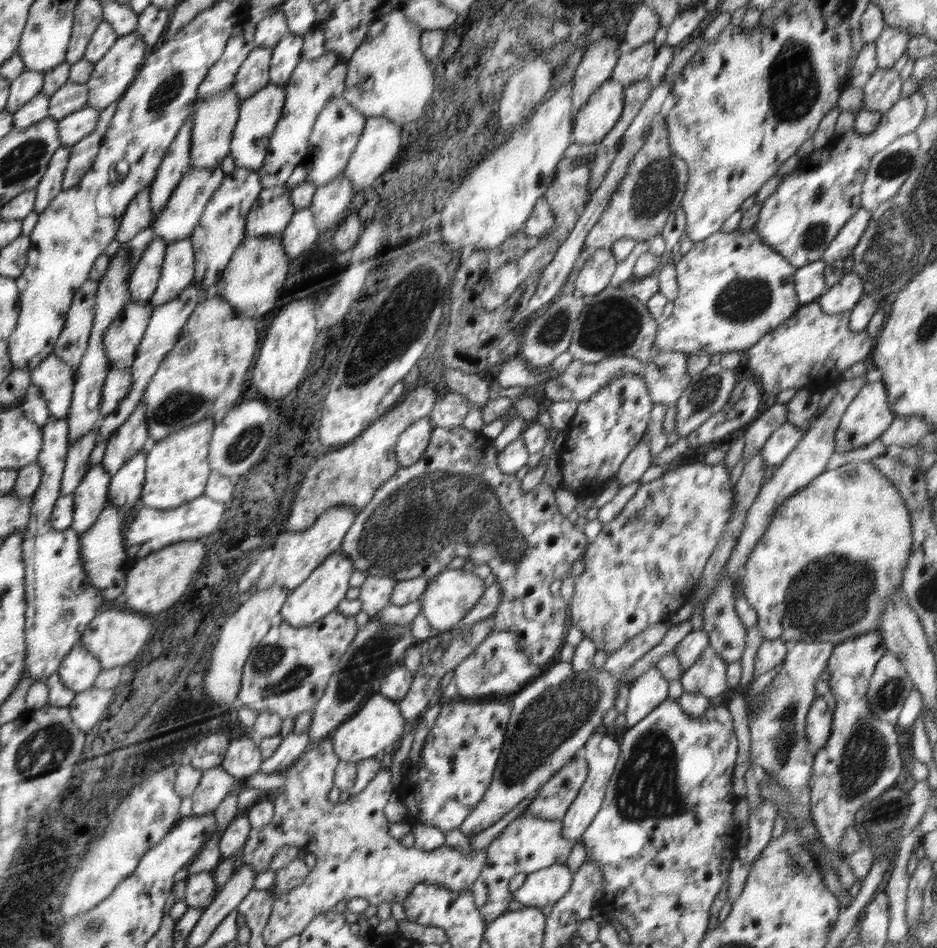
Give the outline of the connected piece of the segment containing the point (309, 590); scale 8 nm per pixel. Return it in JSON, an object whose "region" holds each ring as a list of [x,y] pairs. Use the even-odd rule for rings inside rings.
{"region":[[[336,551],[327,556],[322,564],[315,568],[310,576],[288,595],[279,612],[283,622],[296,628],[310,626],[313,622],[335,610],[348,592],[349,580],[354,571],[351,558],[348,558],[343,552]]]}

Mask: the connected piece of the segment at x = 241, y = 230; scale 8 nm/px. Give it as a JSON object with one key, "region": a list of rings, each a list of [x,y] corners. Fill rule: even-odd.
{"region":[[[236,167],[223,176],[222,186],[212,195],[203,212],[203,218],[199,220],[194,234],[189,237],[195,249],[194,284],[200,285],[206,291],[214,289],[215,284],[222,278],[222,272],[231,263],[236,248],[246,238],[248,213],[262,191],[260,175],[253,169]]]}

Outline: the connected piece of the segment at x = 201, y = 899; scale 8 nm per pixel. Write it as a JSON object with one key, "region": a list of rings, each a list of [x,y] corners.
{"region":[[[214,869],[190,875],[185,883],[184,902],[188,908],[204,912],[214,902],[215,896],[219,894],[219,884],[217,884]]]}

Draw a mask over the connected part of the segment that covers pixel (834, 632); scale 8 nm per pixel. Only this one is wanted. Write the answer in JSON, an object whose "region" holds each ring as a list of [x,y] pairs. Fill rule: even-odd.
{"region":[[[869,460],[858,463],[847,463],[833,470],[825,470],[822,475],[811,480],[794,496],[788,498],[772,515],[771,523],[764,531],[762,538],[756,543],[744,563],[741,574],[741,587],[748,604],[757,612],[757,625],[765,640],[782,639],[798,640],[798,642],[832,642],[839,643],[852,640],[870,630],[879,630],[883,604],[894,595],[902,593],[901,580],[912,548],[912,525],[910,511],[895,489],[895,484],[888,480]]]}

